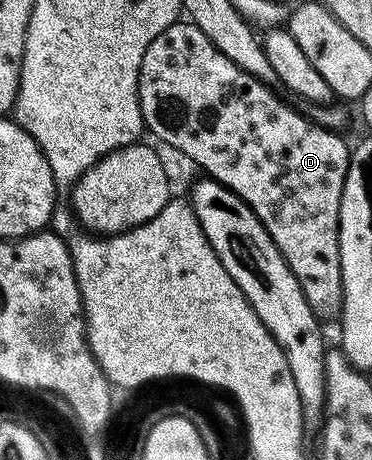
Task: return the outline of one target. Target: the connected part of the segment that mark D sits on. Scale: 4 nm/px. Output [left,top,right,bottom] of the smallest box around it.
[138,21,351,321]

